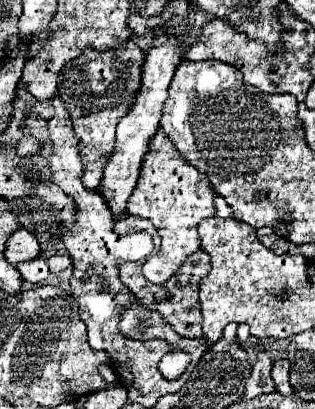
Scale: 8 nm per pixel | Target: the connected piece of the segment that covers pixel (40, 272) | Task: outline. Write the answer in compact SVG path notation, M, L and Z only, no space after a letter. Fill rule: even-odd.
M36 257L26 263L18 263L16 269L24 277L24 281L42 281L48 275L48 265L44 257Z

